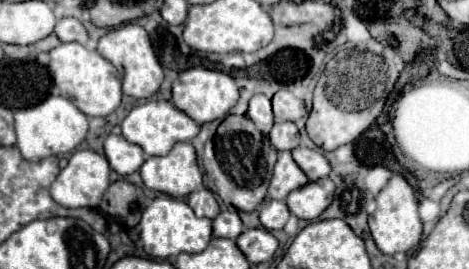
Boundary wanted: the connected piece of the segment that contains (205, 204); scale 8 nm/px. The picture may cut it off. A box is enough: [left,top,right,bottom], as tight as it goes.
[187,189,219,219]

